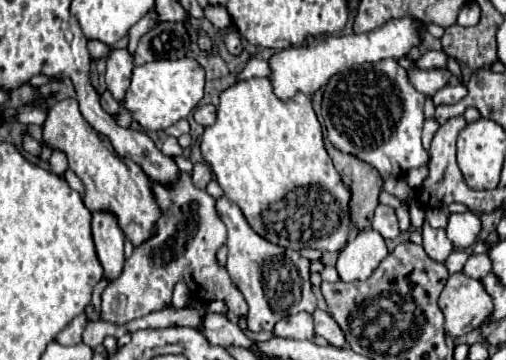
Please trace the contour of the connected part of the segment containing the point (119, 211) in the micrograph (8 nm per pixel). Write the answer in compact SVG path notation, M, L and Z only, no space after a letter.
M75 99L57 101L49 111L43 125L43 143L53 149L61 151L69 159L71 171L83 181L85 185L85 205L93 211L111 211L123 233L131 239L133 245L149 239L153 235L153 225L159 217L159 209L149 193L149 177L145 171L129 159L123 159L115 153L109 137L97 133L81 115L79 103Z

